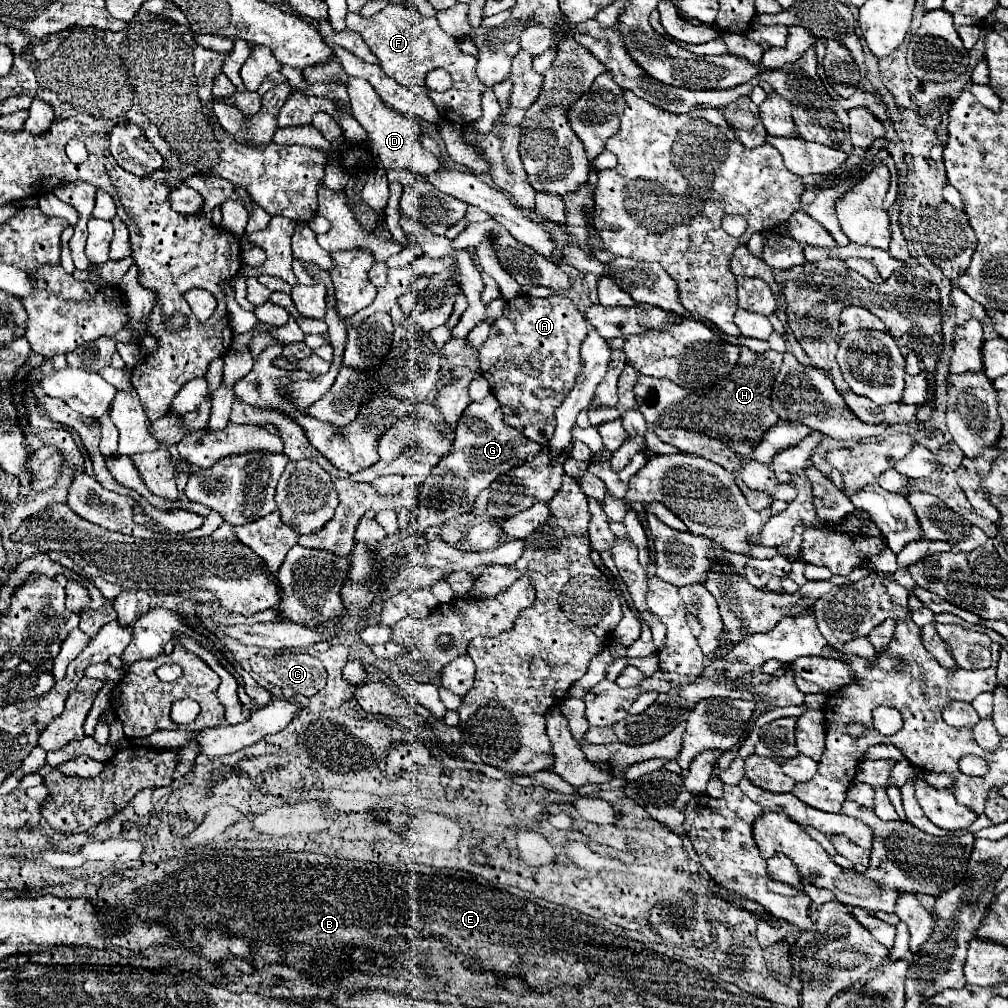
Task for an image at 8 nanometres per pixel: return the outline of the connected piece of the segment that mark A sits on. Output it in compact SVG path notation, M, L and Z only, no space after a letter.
M520 295L514 301L508 301L504 313L498 321L494 321L488 339L480 345L480 373L490 383L492 393L504 411L504 421L540 445L548 445L554 435L554 411L564 401L572 383L576 381L576 373L580 373L580 343L588 331L588 323L584 323L584 315L576 309L576 305L564 295L550 295L546 299L534 299L528 295Z

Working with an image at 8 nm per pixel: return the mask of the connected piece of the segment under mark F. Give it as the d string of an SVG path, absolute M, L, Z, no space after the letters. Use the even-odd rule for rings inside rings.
M388 3L380 13L371 17L348 13L346 23L348 23L348 29L354 29L362 35L364 43L380 59L382 71L404 87L410 87L410 85L426 87L424 77L428 71L432 71L436 67L446 69L454 81L452 87L444 93L428 89L428 97L436 105L440 117L444 117L456 125L468 125L468 123L474 123L476 119L480 119L480 115L482 115L480 95L486 89L486 85L480 83L476 77L476 57L464 55L458 49L456 39L440 29L440 25L436 23L436 17L422 17L420 13L410 11L402 5Z

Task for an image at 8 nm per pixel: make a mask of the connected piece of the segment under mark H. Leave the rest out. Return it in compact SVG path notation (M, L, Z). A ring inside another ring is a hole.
M744 347L744 353L740 353L736 367L722 379L722 387L712 389L710 393L688 391L668 379L640 375L636 381L636 409L644 415L648 429L652 429L652 425L660 425L704 433L720 439L736 453L750 455L766 429L778 423L776 415L772 415L768 395L780 365L782 353L766 351L758 355Z

